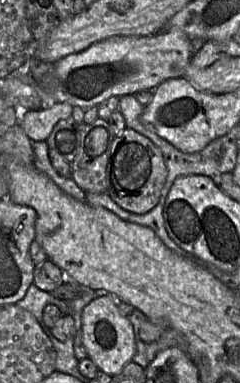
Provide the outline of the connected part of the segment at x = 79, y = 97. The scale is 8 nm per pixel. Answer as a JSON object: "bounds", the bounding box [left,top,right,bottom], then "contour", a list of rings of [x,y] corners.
{"bounds":[44,30,192,109],"contour":[[[181,30],[100,41],[55,63],[52,88],[44,95],[44,106],[66,102],[88,109],[111,96],[119,98],[141,90],[152,90],[169,79],[183,76],[192,57],[192,40]]]}

